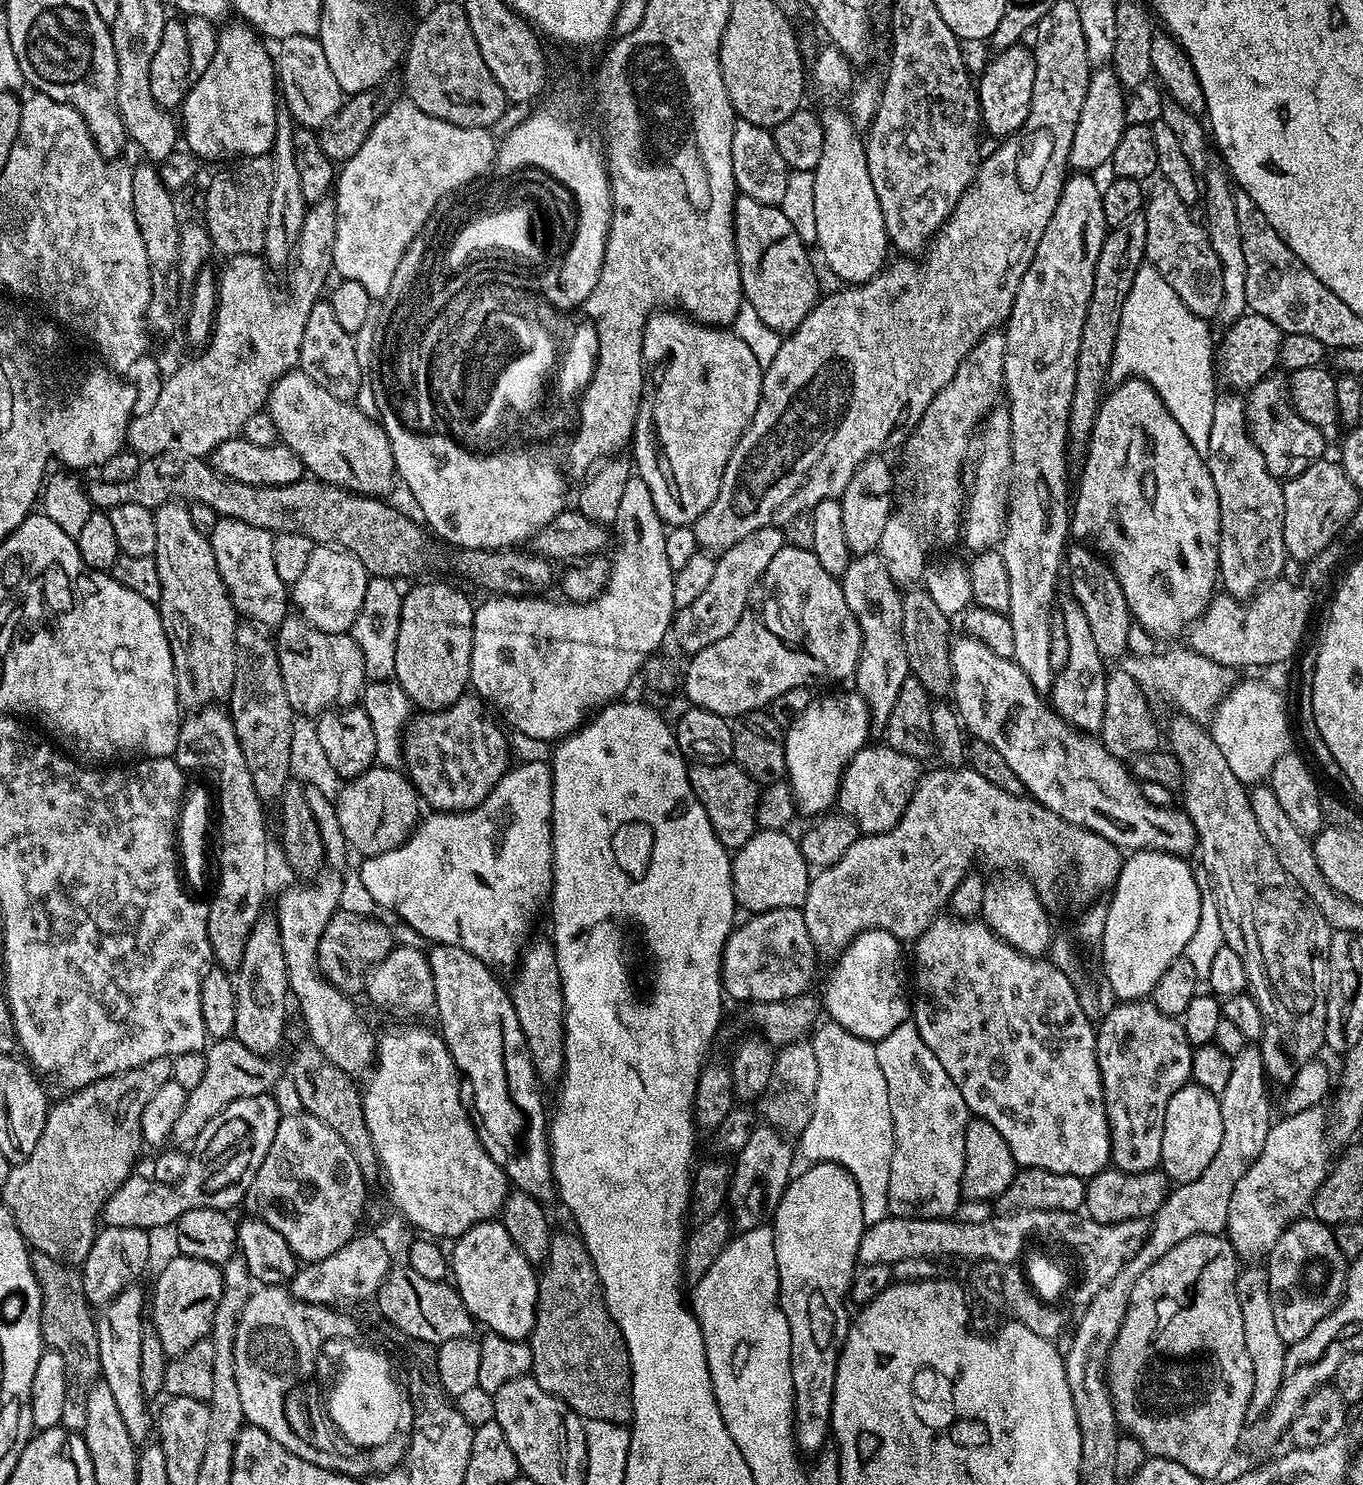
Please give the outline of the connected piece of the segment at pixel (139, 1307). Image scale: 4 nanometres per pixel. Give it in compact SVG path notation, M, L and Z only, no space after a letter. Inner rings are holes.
M129 1286L126 1290L122 1290L122 1294L118 1294L118 1298L114 1298L99 1309L96 1333L98 1334L101 1377L106 1382L106 1386L110 1386L110 1394L114 1394L118 1411L122 1413L122 1423L125 1424L126 1431L129 1432L132 1441L140 1446L151 1437L148 1436L151 1432L153 1435L154 1416L153 1413L152 1416L148 1413L150 1400L142 1390L142 1334L146 1327L146 1292L136 1287L140 1286Z

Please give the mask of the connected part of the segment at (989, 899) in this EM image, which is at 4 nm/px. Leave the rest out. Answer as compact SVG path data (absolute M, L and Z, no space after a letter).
M1000 874L997 880L989 879L984 885L980 916L998 938L1002 938L1014 950L1027 956L1044 956L1052 947L1054 933L1049 909L1040 900L1029 880L1020 874Z

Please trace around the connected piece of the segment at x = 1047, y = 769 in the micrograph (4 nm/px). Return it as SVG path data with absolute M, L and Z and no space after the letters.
M960 634L952 640L950 650L952 663L951 699L961 724L975 739L986 742L1006 758L1006 763L1018 778L1022 778L1025 793L1031 799L1045 804L1054 814L1066 822L1079 824L1094 834L1106 838L1115 848L1129 853L1147 850L1150 852L1168 852L1171 856L1191 857L1197 851L1198 841L1194 822L1188 813L1176 806L1163 808L1146 802L1140 784L1134 779L1125 761L1119 756L1112 756L1105 750L1099 739L1076 731L1071 724L1053 710L1049 701L1030 686L1030 678L1022 674L1015 660L1002 658L982 646L973 636Z

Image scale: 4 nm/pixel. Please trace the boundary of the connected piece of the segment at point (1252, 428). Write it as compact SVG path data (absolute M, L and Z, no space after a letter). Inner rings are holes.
M1269 374L1259 380L1253 388L1246 392L1246 411L1248 414L1248 433L1252 436L1254 446L1262 450L1262 458L1266 458L1266 470L1283 482L1302 474L1314 460L1321 459L1324 452L1325 433L1306 422L1292 409L1290 384L1277 374Z

